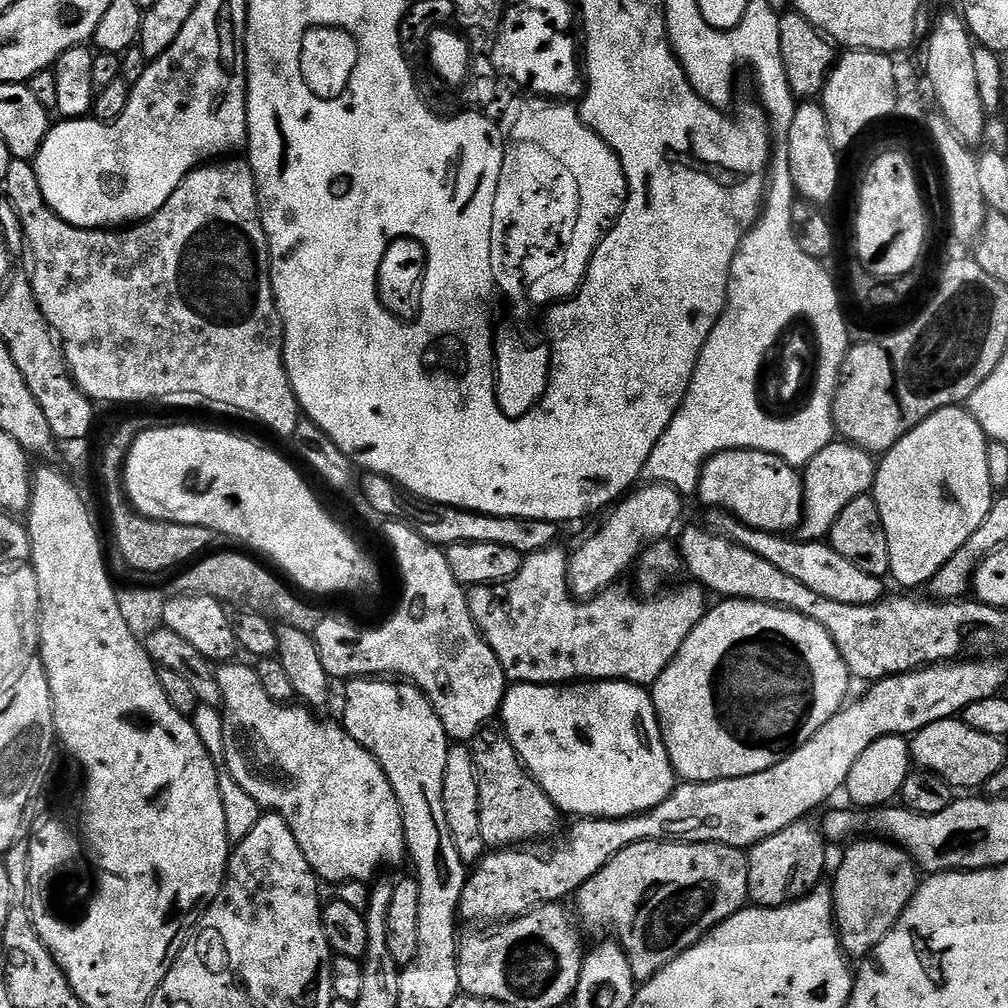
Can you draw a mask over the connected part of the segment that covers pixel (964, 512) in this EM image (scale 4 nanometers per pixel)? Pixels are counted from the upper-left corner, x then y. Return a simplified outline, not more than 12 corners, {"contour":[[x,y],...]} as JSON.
{"contour":[[930,414],[876,470],[890,576],[923,589],[990,514],[990,441]]}

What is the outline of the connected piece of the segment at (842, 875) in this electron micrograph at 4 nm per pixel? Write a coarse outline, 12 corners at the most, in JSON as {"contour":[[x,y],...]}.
{"contour":[[857,838],[830,884],[845,953],[890,934],[918,887],[903,848]]}

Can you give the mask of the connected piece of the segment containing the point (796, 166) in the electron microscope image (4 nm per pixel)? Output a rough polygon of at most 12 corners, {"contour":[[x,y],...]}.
{"contour":[[823,103],[797,107],[786,137],[796,191],[825,206],[840,184]]}

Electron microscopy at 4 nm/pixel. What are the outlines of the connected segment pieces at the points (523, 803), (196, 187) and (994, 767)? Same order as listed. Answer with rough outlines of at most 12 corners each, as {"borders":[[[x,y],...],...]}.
{"borders":[[[510,738],[470,741],[482,838],[543,841],[562,819]],[[244,158],[123,230],[2,182],[93,402],[197,396],[292,438]],[[960,718],[910,740],[913,765],[954,790],[983,789],[1006,762],[1001,737]]]}

